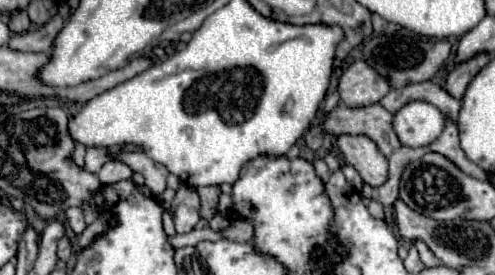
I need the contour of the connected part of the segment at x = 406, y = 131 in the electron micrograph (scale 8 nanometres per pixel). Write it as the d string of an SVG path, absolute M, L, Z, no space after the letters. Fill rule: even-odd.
M408 102L394 114L392 126L402 144L418 148L438 138L444 128L444 116L428 102Z

